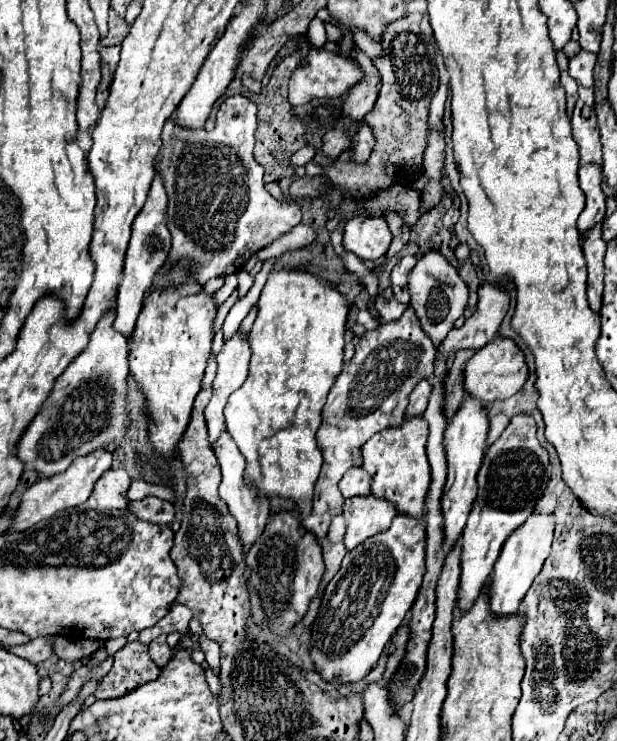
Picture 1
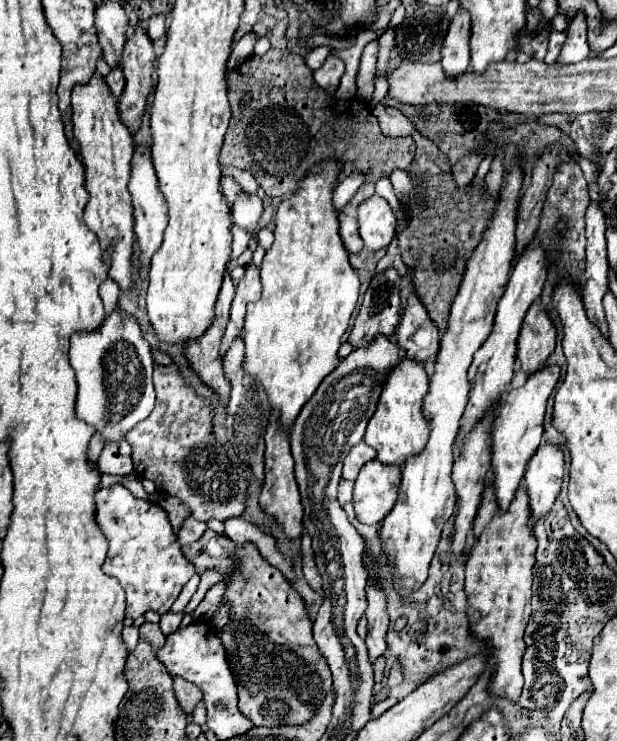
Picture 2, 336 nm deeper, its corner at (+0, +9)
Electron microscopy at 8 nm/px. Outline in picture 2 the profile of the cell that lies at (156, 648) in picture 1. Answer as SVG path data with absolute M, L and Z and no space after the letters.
M174 679L174 691L176 691L176 699L178 699L180 707L184 709L184 713L192 715L194 707L202 701L200 689L192 687L192 683L188 683L184 679Z

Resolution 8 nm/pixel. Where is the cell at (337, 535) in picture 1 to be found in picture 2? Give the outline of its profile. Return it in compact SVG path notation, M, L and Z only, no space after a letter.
M340 479L340 485L338 485L338 501L340 501L340 505L346 505L348 501L352 501L352 487L354 487L354 481Z

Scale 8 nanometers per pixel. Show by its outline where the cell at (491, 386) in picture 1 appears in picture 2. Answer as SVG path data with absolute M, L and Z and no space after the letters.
M540 301L532 303L524 317L524 325L518 337L518 361L520 369L534 373L538 371L556 347L556 327L548 317Z

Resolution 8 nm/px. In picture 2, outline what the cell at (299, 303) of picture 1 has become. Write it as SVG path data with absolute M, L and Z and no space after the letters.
M326 159L322 165L316 165L308 175L298 183L298 189L290 199L284 199L278 205L274 215L274 243L266 251L266 257L260 265L262 269L262 297L248 305L246 323L244 323L244 343L246 343L246 361L244 369L252 375L258 375L262 387L268 393L270 405L280 411L280 421L288 429L300 407L312 397L320 381L340 363L338 349L340 337L348 329L350 315L358 301L358 273L348 261L348 251L338 233L338 211L332 205L332 193L338 185L338 175L342 165L336 159Z

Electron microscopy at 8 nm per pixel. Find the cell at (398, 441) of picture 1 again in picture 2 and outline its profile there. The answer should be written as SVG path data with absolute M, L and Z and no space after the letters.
M402 357L392 373L386 377L386 383L380 393L378 407L366 427L364 441L378 451L376 459L386 465L402 465L406 457L424 449L428 441L428 423L422 415L422 399L428 393L428 377L424 371L424 363Z

